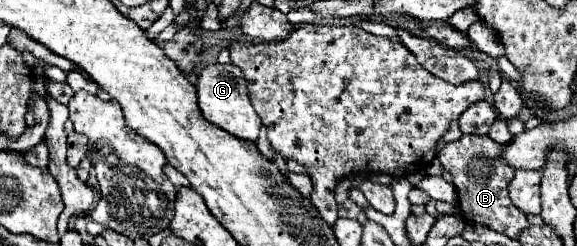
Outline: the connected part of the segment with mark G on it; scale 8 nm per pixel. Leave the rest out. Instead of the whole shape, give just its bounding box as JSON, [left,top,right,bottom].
[196,63,262,141]

